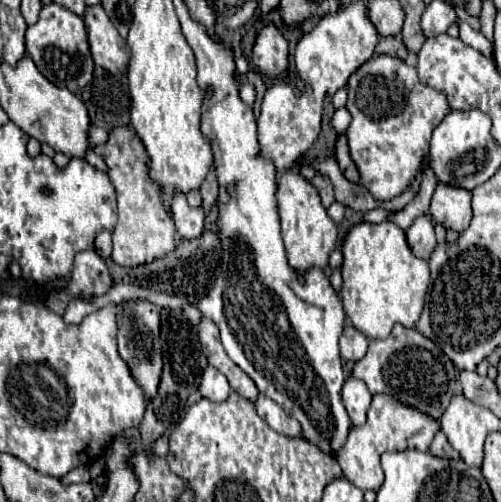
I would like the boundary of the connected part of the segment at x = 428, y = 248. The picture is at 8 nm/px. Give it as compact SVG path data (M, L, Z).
M427 215L417 217L411 227L405 231L409 249L415 253L419 259L429 259L433 249L435 249L435 233L433 233L433 221Z

